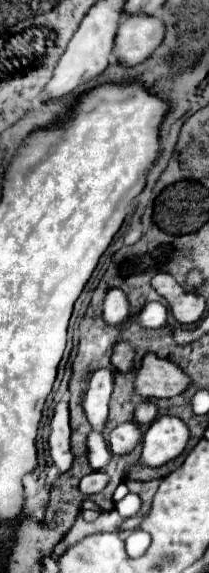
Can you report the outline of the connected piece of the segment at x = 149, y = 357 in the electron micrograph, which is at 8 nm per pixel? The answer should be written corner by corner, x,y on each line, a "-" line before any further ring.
147,353
135,375
135,391
145,399
175,397
187,389
191,379
169,359

